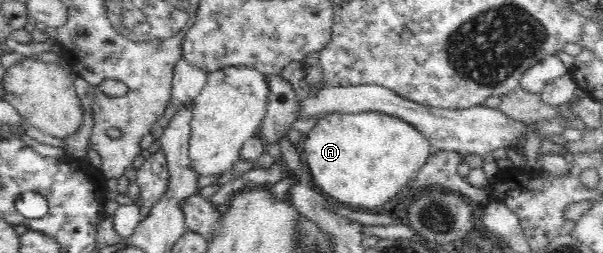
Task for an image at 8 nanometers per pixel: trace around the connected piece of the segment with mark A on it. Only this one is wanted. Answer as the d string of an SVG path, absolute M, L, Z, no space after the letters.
M337 110L325 114L301 142L318 190L331 201L367 209L395 197L433 150L429 138L411 122L383 110Z

